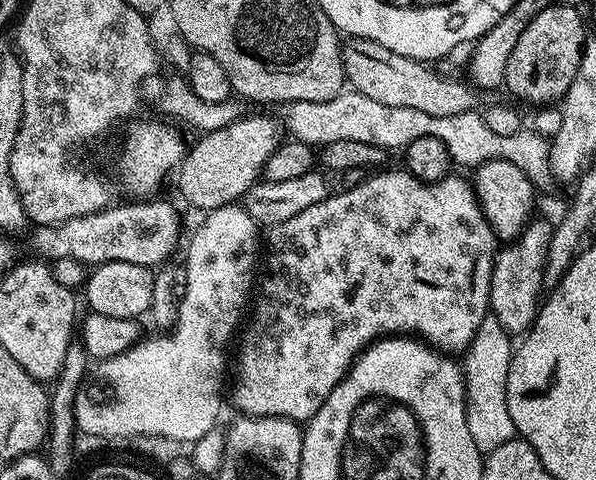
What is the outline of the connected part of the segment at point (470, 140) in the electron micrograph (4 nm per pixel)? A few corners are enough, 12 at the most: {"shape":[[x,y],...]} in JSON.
{"shape":[[352,89],[284,108],[286,131],[310,145],[445,143],[455,164],[492,159],[540,185],[550,140],[491,133],[484,114],[428,115]]}

